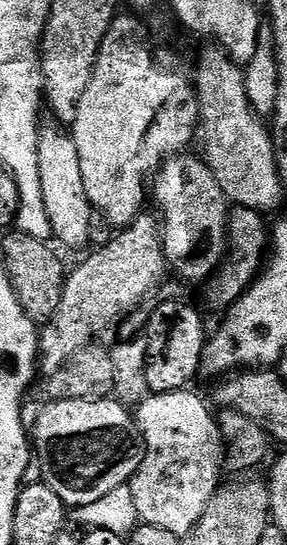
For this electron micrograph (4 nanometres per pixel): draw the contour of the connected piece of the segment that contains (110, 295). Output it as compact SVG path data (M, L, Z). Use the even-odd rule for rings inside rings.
M142 215L132 225L124 226L114 232L111 243L92 250L86 261L78 263L74 269L68 270L63 287L63 295L59 299L59 307L50 321L44 322L39 329L39 369L48 375L59 371L75 351L83 351L88 345L98 340L97 336L105 329L108 321L117 320L123 313L135 308L167 274L165 248L161 245L161 230L158 222L148 215Z

